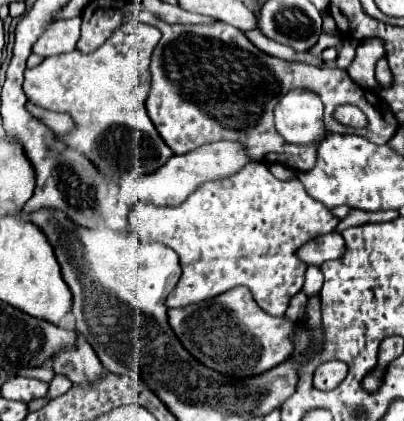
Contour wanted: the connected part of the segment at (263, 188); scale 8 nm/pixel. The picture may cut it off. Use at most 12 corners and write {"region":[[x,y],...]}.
{"region":[[264,164],[176,208],[136,204],[130,230],[182,276],[168,308],[250,288],[284,316],[294,252],[336,230],[298,177]]}

